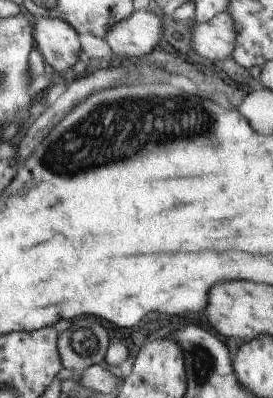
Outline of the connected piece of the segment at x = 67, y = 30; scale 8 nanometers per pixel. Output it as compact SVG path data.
M38 17L32 26L34 44L52 70L65 73L78 62L80 36L65 19Z

